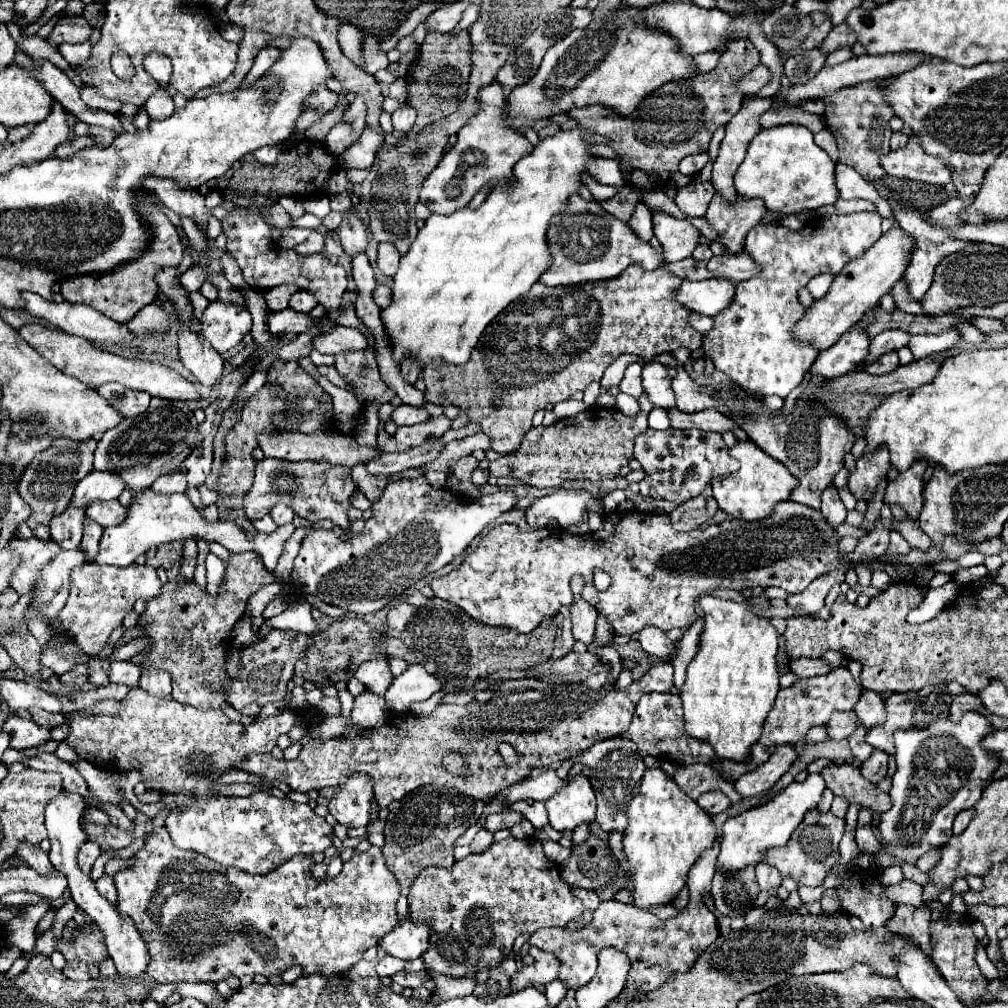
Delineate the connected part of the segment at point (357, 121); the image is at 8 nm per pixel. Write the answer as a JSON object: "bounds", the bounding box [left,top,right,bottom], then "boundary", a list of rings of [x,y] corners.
{"bounds":[344,97,366,135],"boundary":[[[362,97],[354,99],[350,109],[344,113],[344,121],[348,121],[354,127],[356,135],[360,135],[364,131],[364,127],[366,127],[366,103]]]}

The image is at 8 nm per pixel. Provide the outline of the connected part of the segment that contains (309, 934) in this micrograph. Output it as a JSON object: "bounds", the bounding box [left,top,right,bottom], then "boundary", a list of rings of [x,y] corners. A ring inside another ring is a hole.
{"bounds":[114,827,400,983],"boundary":[[[154,827],[152,831],[146,833],[146,843],[144,847],[132,857],[132,867],[126,867],[122,871],[118,871],[114,875],[114,883],[118,889],[118,905],[116,909],[128,917],[134,919],[136,929],[140,931],[142,939],[148,945],[150,951],[150,963],[146,973],[156,979],[158,983],[176,983],[176,981],[188,981],[188,983],[198,983],[198,981],[220,981],[226,975],[282,975],[288,967],[292,965],[302,965],[306,973],[314,973],[320,971],[324,975],[330,973],[342,973],[344,969],[350,969],[354,963],[358,963],[362,959],[362,955],[366,953],[366,949],[374,947],[380,943],[380,939],[394,929],[394,925],[398,923],[398,915],[396,915],[396,901],[400,897],[400,885],[396,883],[396,877],[392,875],[392,871],[388,871],[388,867],[384,865],[384,855],[380,847],[370,847],[366,853],[358,853],[354,855],[350,861],[344,863],[342,871],[338,877],[334,879],[322,879],[318,881],[316,877],[310,875],[310,867],[314,865],[310,855],[296,855],[296,859],[290,859],[288,863],[282,863],[280,867],[276,867],[276,871],[270,871],[268,875],[248,875],[236,867],[224,867],[220,863],[214,863],[210,859],[206,859],[204,855],[196,853],[196,851],[184,851],[172,845],[170,835],[166,831],[166,827]]]}

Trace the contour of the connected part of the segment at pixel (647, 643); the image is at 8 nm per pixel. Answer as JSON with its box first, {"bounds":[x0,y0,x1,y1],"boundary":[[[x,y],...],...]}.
{"bounds":[638,627,676,659],"boundary":[[[644,627],[638,633],[638,641],[642,645],[642,649],[652,655],[652,657],[662,657],[662,659],[670,659],[676,653],[674,643],[666,637],[666,633],[658,627]]]}

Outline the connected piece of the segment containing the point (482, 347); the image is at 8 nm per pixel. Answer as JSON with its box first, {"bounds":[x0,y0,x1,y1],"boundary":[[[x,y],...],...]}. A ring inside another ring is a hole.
{"bounds":[424,265,702,453],"boundary":[[[630,265],[624,271],[624,277],[608,281],[608,285],[582,283],[550,289],[550,295],[556,297],[558,307],[548,305],[548,297],[526,299],[526,303],[518,309],[506,307],[482,333],[470,361],[462,367],[462,375],[458,365],[432,363],[424,367],[424,397],[436,405],[458,405],[468,413],[470,421],[478,421],[482,425],[482,433],[492,439],[494,451],[512,453],[532,427],[532,417],[538,409],[546,407],[548,403],[556,405],[566,401],[574,391],[584,391],[592,381],[600,381],[606,367],[610,367],[620,355],[632,353],[648,363],[664,351],[674,351],[678,347],[696,351],[702,345],[702,333],[696,333],[688,323],[692,311],[674,299],[680,283],[684,283],[684,279],[676,277],[664,267],[658,267],[656,271],[644,271],[640,265]],[[618,313],[624,313],[624,323],[616,323]]]}

